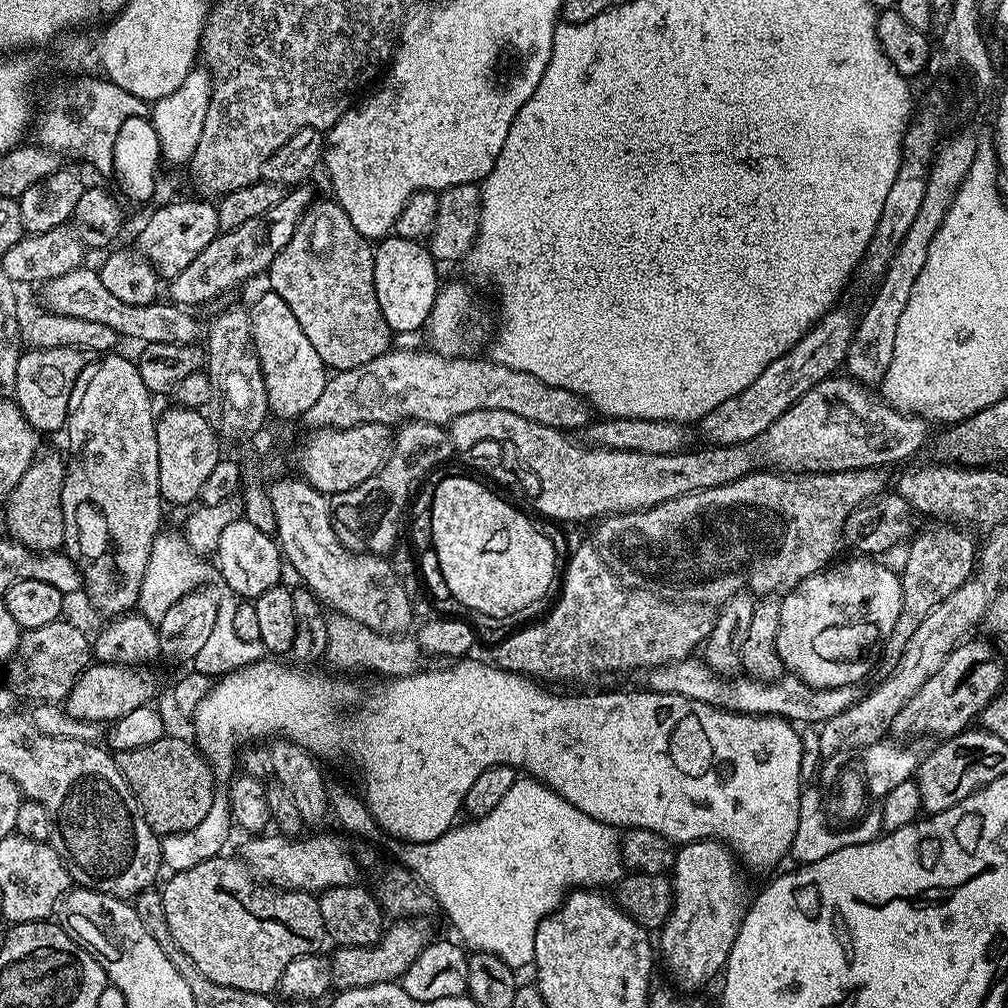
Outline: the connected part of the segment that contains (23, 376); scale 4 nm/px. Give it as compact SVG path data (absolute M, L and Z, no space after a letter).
M28 348L21 351L18 358L14 399L22 410L26 422L30 422L30 426L37 432L47 434L47 432L56 432L59 428L61 431L67 425L68 414L72 411L74 403L74 393L90 368L88 359L90 359L89 353L82 348L54 350Z

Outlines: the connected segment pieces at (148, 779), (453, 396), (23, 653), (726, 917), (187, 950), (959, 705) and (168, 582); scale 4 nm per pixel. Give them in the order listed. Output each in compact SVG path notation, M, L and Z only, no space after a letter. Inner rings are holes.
M166 734L158 742L150 742L150 746L117 752L114 759L140 803L140 813L157 836L177 836L179 832L194 830L210 814L210 806L218 794L218 781L212 775L212 765L191 739Z
M397 348L382 353L378 358L366 362L366 366L354 366L345 372L329 375L326 390L318 397L318 402L310 406L306 420L318 428L349 428L359 424L387 424L399 426L410 420L421 420L441 426L451 425L462 414L470 414L474 410L510 410L510 414L519 414L530 422L538 422L542 426L550 426L561 430L572 428L587 429L590 423L590 405L583 396L550 386L534 374L526 374L522 370L510 370L510 366L495 364L491 358L465 358L463 356L439 356L431 350L420 352L416 348Z
M61 618L54 622L46 622L46 626L29 628L21 635L14 654L8 659L6 671L8 671L8 688L16 696L24 700L32 700L33 705L60 704L67 701L70 690L78 682L78 678L85 672L89 664L94 660L94 648L87 636L76 624L71 624L67 618Z
M695 840L677 847L676 861L670 873L672 909L663 928L658 932L658 956L659 959L660 956L664 959L669 974L677 980L675 983L681 989L696 990L692 988L700 988L707 980L712 980L715 976L717 979L721 975L724 963L730 958L734 938L738 938L740 924L744 921L750 903L750 892L748 896L743 874L745 875L732 849L718 840Z
M221 854L206 862L198 862L198 866L190 866L190 870L174 872L167 877L169 880L160 892L166 926L170 926L174 942L178 942L190 962L194 962L194 966L198 966L200 973L210 978L210 982L218 982L218 986L230 986L234 990L272 994L277 991L282 970L286 970L289 962L321 951L326 933L320 901L310 892L265 886L252 875L243 860L228 855Z
M968 638L957 644L956 649L946 658L946 662L942 662L942 666L938 666L938 674L930 674L930 678L926 678L922 690L918 690L918 694L914 694L914 698L910 698L910 702L906 702L906 706L902 706L902 710L898 710L890 729L893 737L936 736L935 738L947 738L956 736L965 731L971 725L968 723L971 720L975 721L988 703L1005 688L1004 668L1000 665L1002 660L997 649L987 639L984 639L985 641L972 639Z
M165 527L154 538L154 546L150 546L150 562L146 562L146 574L142 574L142 586L138 590L138 602L136 608L141 616L150 621L151 624L159 625L162 618L166 618L166 610L174 606L184 595L203 589L207 580L214 576L214 568L207 559L197 556L196 552L190 550L183 531Z

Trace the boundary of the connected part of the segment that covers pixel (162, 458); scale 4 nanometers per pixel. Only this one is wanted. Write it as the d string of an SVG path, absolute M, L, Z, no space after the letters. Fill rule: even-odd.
M172 406L169 412L160 412L156 421L158 438L158 482L161 497L169 505L192 506L200 499L200 491L207 476L222 458L221 441L213 421L204 417L203 411L195 408Z

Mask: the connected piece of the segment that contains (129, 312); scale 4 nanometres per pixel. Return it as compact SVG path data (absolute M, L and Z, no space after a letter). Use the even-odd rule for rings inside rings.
M88 266L75 268L70 274L62 274L62 278L49 280L47 311L62 314L70 318L86 318L89 322L102 322L110 326L122 338L128 336L132 340L140 340L144 344L196 344L202 336L202 324L191 316L187 307L171 302L157 302L146 306L130 306L126 302L118 302L106 286L102 286L99 271L88 269Z

